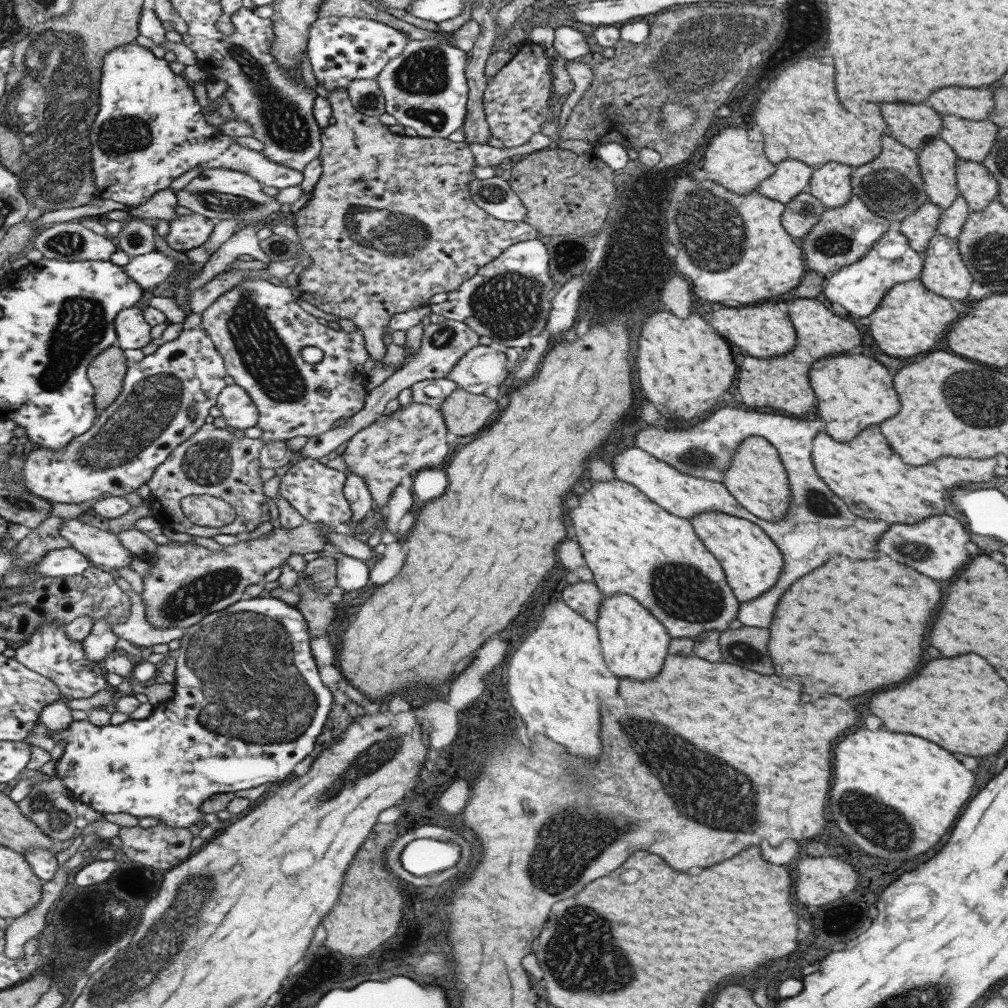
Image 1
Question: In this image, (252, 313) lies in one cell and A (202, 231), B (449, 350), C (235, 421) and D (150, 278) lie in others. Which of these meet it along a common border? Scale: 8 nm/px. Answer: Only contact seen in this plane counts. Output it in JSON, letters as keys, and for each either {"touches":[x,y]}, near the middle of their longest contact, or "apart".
{"A":"apart","B":{"touches":[360,407]},"C":{"touches":[251,399]},"D":"apart"}

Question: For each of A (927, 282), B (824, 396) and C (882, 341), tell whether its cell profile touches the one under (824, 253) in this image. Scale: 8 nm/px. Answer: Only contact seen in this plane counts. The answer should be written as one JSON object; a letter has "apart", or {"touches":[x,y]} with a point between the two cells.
{"A":"apart","B":"apart","C":"apart"}

